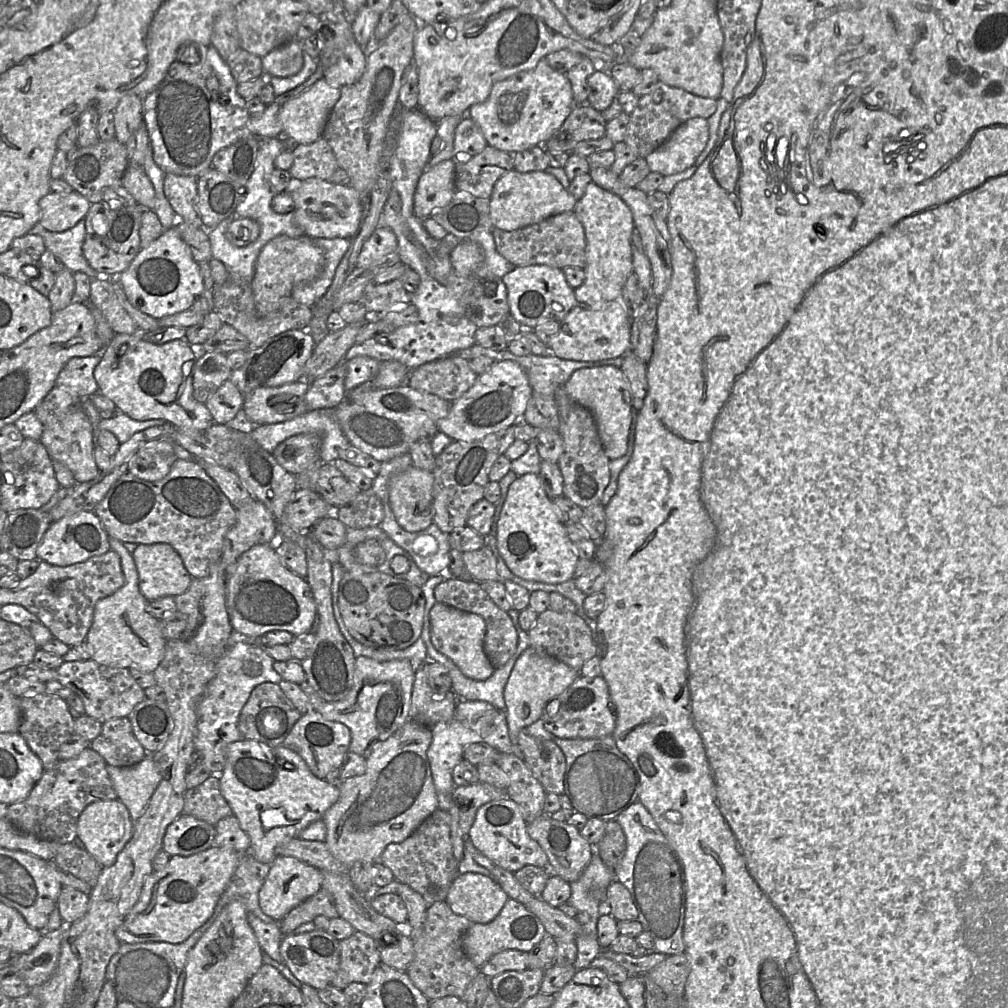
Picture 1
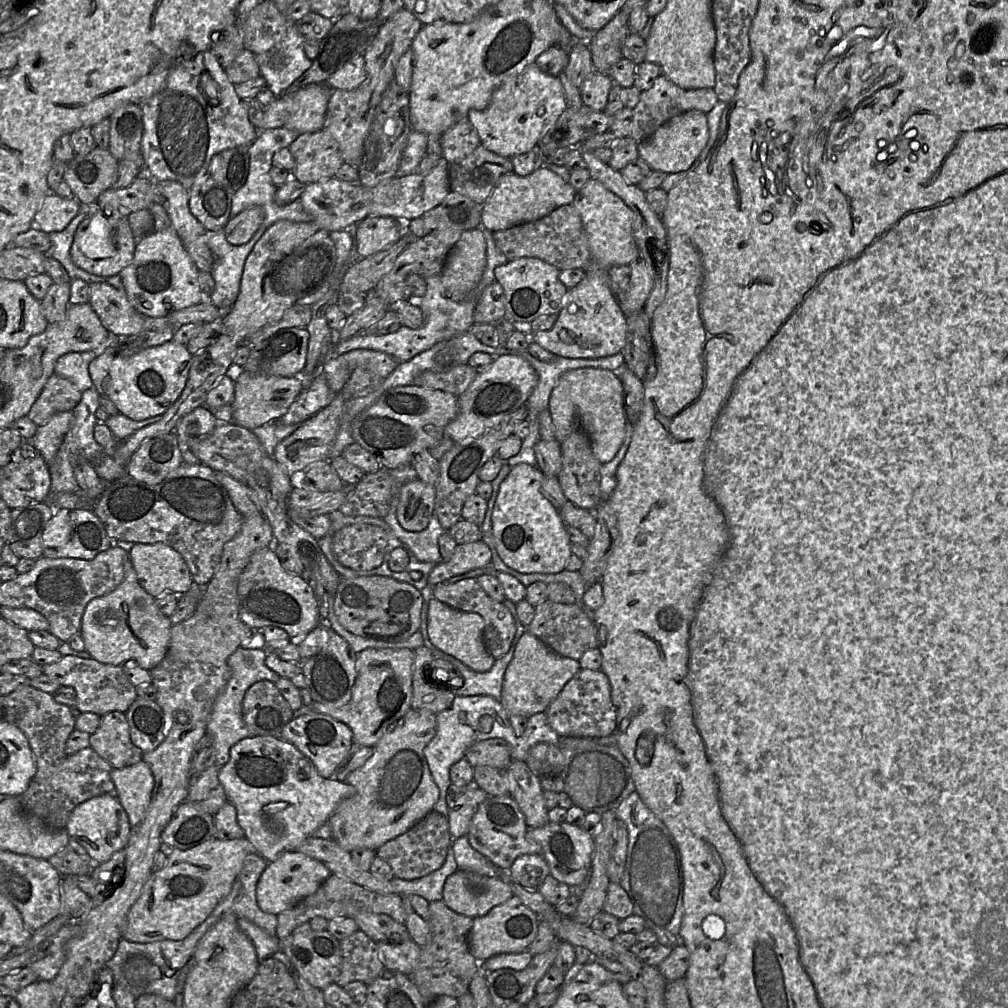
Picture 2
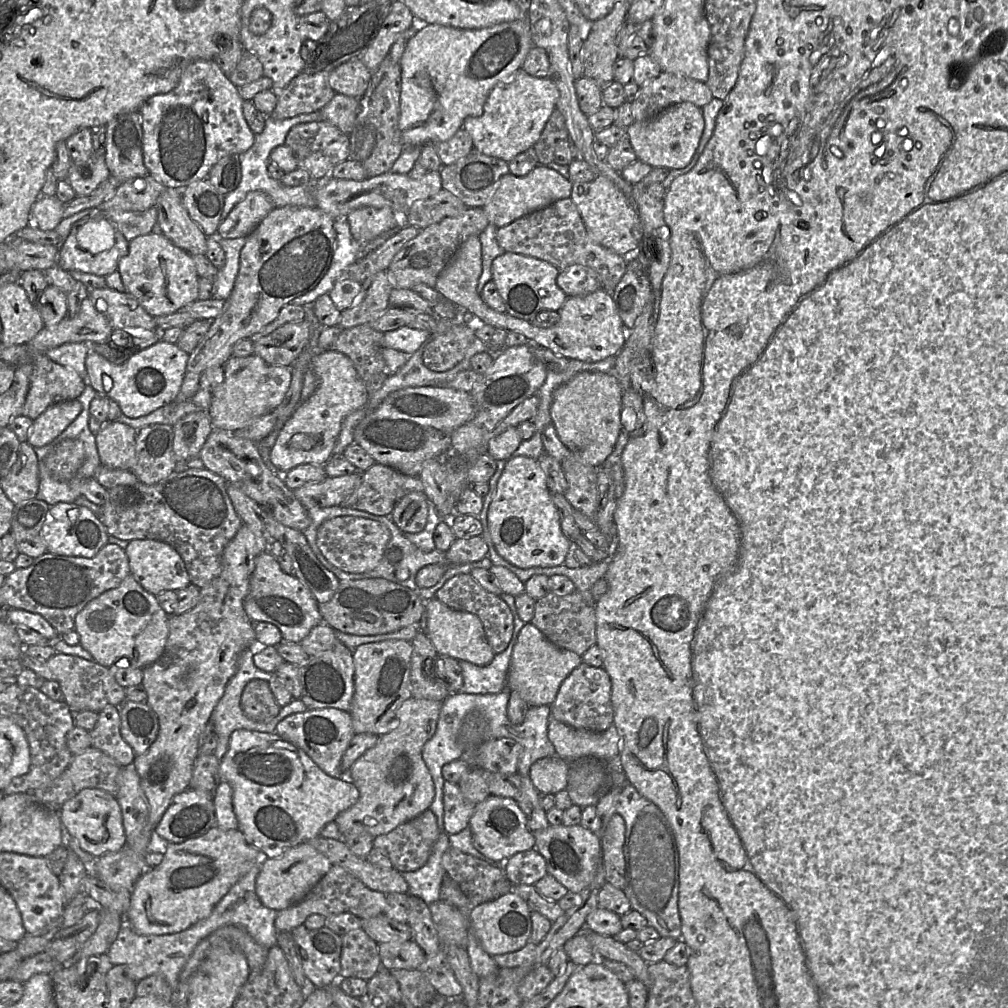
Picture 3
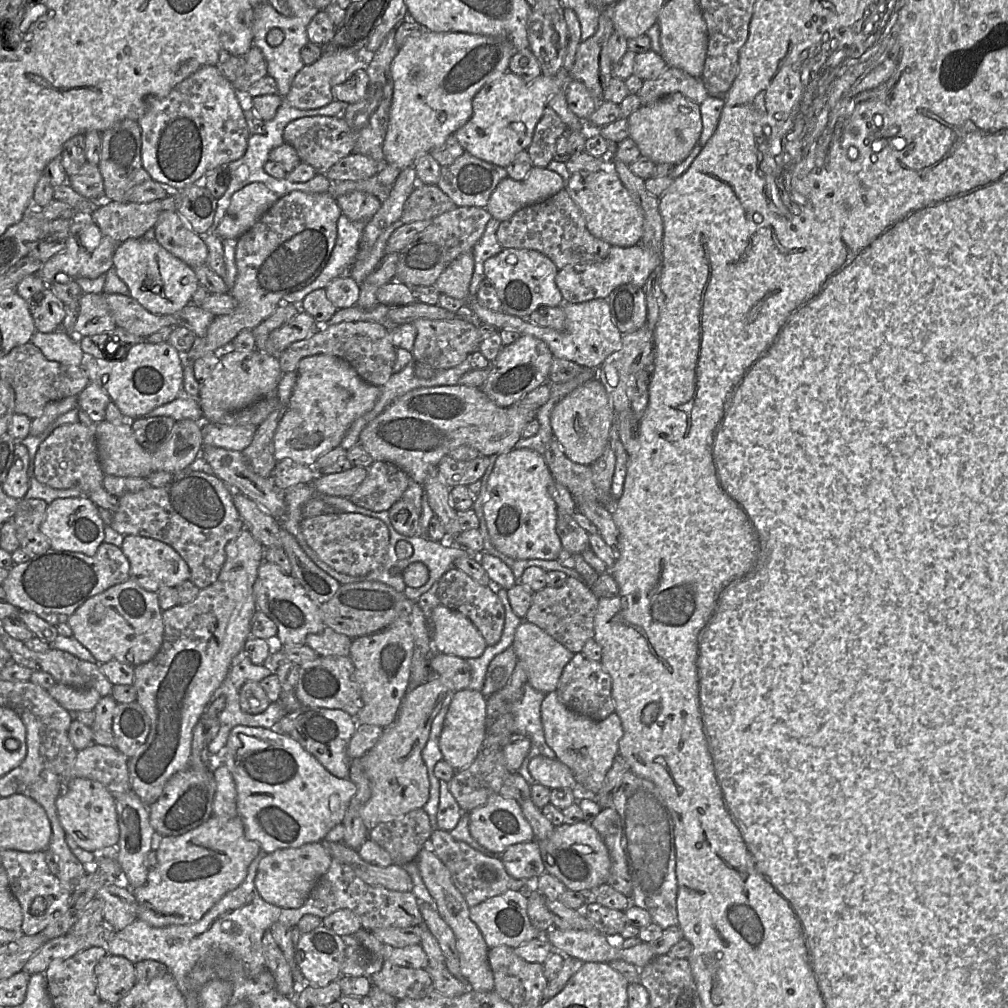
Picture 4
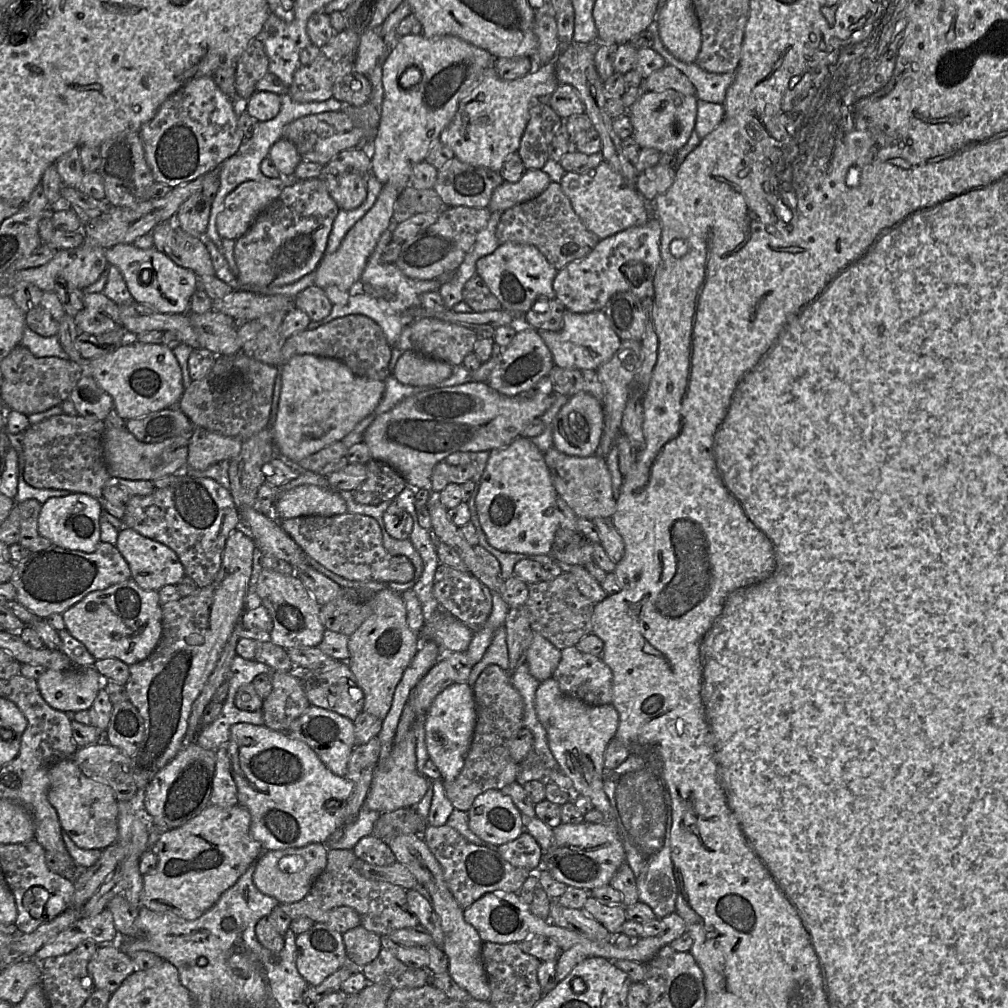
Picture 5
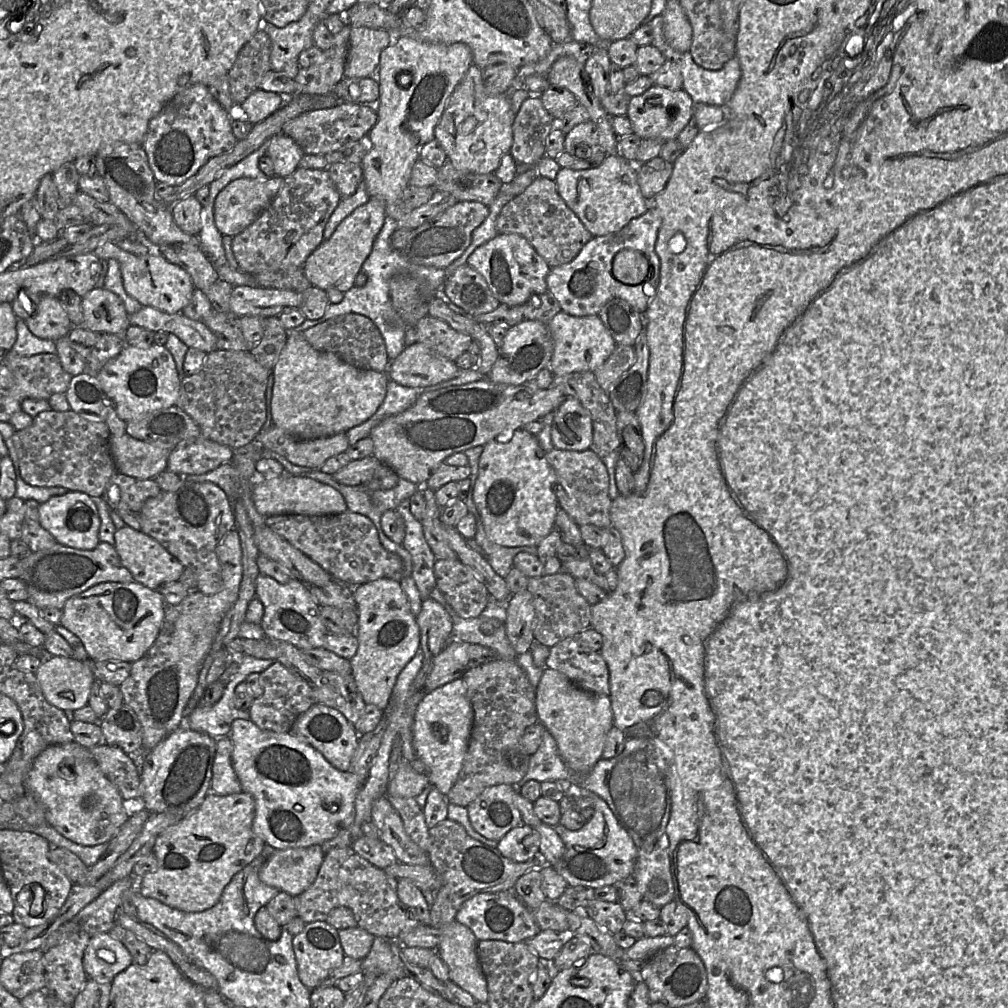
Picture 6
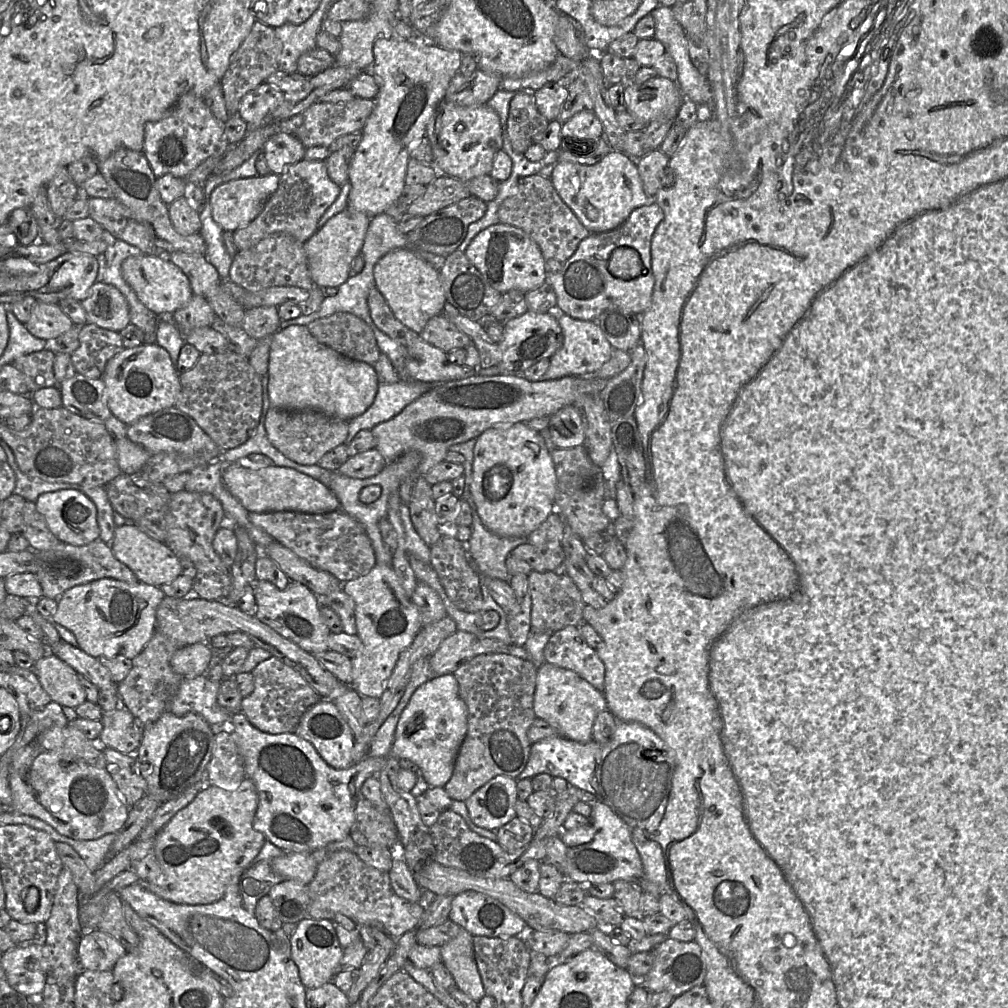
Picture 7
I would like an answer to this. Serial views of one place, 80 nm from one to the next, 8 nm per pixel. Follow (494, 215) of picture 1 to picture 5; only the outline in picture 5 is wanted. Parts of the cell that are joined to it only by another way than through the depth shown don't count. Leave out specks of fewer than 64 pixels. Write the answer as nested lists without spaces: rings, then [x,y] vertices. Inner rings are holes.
[[[526,169],[517,182],[504,181],[493,192],[488,208],[491,212],[504,212],[519,203],[540,195],[552,182],[542,169]]]

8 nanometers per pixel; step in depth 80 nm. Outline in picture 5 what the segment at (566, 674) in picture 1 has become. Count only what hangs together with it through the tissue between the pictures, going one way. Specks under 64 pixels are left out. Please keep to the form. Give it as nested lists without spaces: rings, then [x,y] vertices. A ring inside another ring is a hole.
[[[533,633],[527,653],[527,664],[532,676],[540,682],[553,677],[561,657],[559,648],[541,634]]]

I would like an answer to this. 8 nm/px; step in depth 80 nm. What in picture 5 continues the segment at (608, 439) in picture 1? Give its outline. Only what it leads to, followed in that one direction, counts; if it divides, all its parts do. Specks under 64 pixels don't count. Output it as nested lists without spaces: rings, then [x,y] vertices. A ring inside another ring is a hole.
[[[579,392],[560,409],[553,424],[553,444],[559,451],[577,457],[596,454],[604,432],[603,404],[593,395]]]

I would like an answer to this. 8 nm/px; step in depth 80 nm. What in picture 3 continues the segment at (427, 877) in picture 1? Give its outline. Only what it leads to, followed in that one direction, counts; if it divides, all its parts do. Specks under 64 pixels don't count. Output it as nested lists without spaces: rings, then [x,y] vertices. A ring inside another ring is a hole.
[[[428,809],[389,833],[374,837],[373,843],[389,858],[394,869],[405,873],[428,862],[441,832],[435,814]]]

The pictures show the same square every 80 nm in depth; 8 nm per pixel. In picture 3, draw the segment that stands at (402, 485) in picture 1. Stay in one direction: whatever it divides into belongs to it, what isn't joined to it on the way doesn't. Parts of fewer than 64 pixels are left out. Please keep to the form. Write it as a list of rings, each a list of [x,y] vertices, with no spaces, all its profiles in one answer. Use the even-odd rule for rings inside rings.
[[[410,492],[396,501],[389,518],[401,532],[419,533],[427,524],[429,506],[423,492]]]

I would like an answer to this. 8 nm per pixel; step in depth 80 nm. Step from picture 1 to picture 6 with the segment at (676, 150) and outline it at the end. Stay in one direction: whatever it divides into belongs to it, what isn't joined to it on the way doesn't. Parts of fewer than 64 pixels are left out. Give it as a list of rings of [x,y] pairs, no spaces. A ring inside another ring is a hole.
[[[652,85],[643,94],[629,99],[627,116],[633,126],[633,133],[641,139],[668,141],[678,138],[692,118],[693,109],[693,100],[683,89],[671,90],[666,87]]]

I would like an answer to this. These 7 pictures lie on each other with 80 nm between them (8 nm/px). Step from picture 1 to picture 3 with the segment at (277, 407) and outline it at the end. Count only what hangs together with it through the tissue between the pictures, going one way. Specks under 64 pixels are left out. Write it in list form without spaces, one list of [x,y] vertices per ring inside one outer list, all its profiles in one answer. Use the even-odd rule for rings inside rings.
[[[255,353],[245,357],[232,355],[223,371],[224,379],[213,390],[207,411],[214,428],[228,431],[245,428],[275,410],[283,402],[292,379],[290,367],[268,364]]]

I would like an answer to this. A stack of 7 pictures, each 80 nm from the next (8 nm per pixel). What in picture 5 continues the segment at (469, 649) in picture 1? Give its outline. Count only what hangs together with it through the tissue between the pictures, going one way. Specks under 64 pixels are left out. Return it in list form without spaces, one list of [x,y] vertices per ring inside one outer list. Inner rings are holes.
[[[440,610],[435,643],[446,652],[466,652],[474,631],[464,622]]]

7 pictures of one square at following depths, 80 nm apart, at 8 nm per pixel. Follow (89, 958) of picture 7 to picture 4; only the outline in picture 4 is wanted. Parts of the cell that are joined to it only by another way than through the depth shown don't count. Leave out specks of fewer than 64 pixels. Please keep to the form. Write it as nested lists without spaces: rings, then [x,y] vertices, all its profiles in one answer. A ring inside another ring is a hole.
[[[106,954],[95,966],[101,1001],[117,1004],[135,985],[135,966],[122,956]]]

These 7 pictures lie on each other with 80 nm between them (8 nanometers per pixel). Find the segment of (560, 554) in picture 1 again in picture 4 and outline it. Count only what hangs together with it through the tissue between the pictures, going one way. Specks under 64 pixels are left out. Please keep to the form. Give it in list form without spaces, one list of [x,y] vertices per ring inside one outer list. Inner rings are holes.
[[[528,448],[500,454],[488,479],[488,499],[483,505],[491,541],[507,556],[523,559],[557,560],[563,551],[556,526],[558,507],[552,497],[553,478],[543,455]]]

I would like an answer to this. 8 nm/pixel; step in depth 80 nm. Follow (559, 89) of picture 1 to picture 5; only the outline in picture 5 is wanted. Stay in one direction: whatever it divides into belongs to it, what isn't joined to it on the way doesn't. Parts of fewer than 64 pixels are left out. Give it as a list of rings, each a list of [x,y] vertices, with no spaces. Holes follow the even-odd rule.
[[[554,62],[535,66],[530,73],[516,80],[501,79],[494,69],[487,69],[470,86],[470,92],[460,101],[455,116],[440,134],[440,143],[448,146],[454,152],[455,158],[464,163],[500,172],[506,159],[519,149],[529,121],[531,106],[547,99],[558,86]]]

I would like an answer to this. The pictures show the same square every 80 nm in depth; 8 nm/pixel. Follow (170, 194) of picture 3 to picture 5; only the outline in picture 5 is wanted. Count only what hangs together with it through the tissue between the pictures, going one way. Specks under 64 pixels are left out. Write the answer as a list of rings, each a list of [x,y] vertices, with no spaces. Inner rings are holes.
[[[174,220],[161,223],[151,233],[153,247],[177,265],[190,269],[198,278],[215,275],[209,252],[199,236],[185,232]]]

